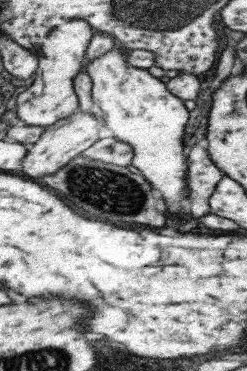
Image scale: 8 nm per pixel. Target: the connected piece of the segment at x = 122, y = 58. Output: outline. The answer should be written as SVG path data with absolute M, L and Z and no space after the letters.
M115 46L105 54L91 59L86 72L92 80L92 101L104 117L106 126L112 130L114 137L121 142L129 143L133 149L131 168L141 173L147 182L161 191L167 210L174 215L188 211L188 191L186 176L189 162L183 153L182 136L190 112L180 98L168 91L166 84L153 77L148 69L134 67L128 61L128 51Z

